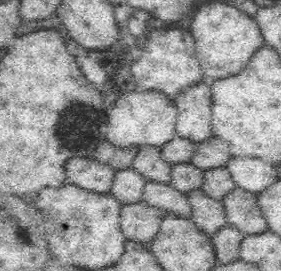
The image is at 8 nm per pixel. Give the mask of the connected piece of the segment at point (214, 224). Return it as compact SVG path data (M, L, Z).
M200 188L184 192L184 195L190 204L189 221L204 234L210 236L226 223L224 207L220 200L208 197Z

